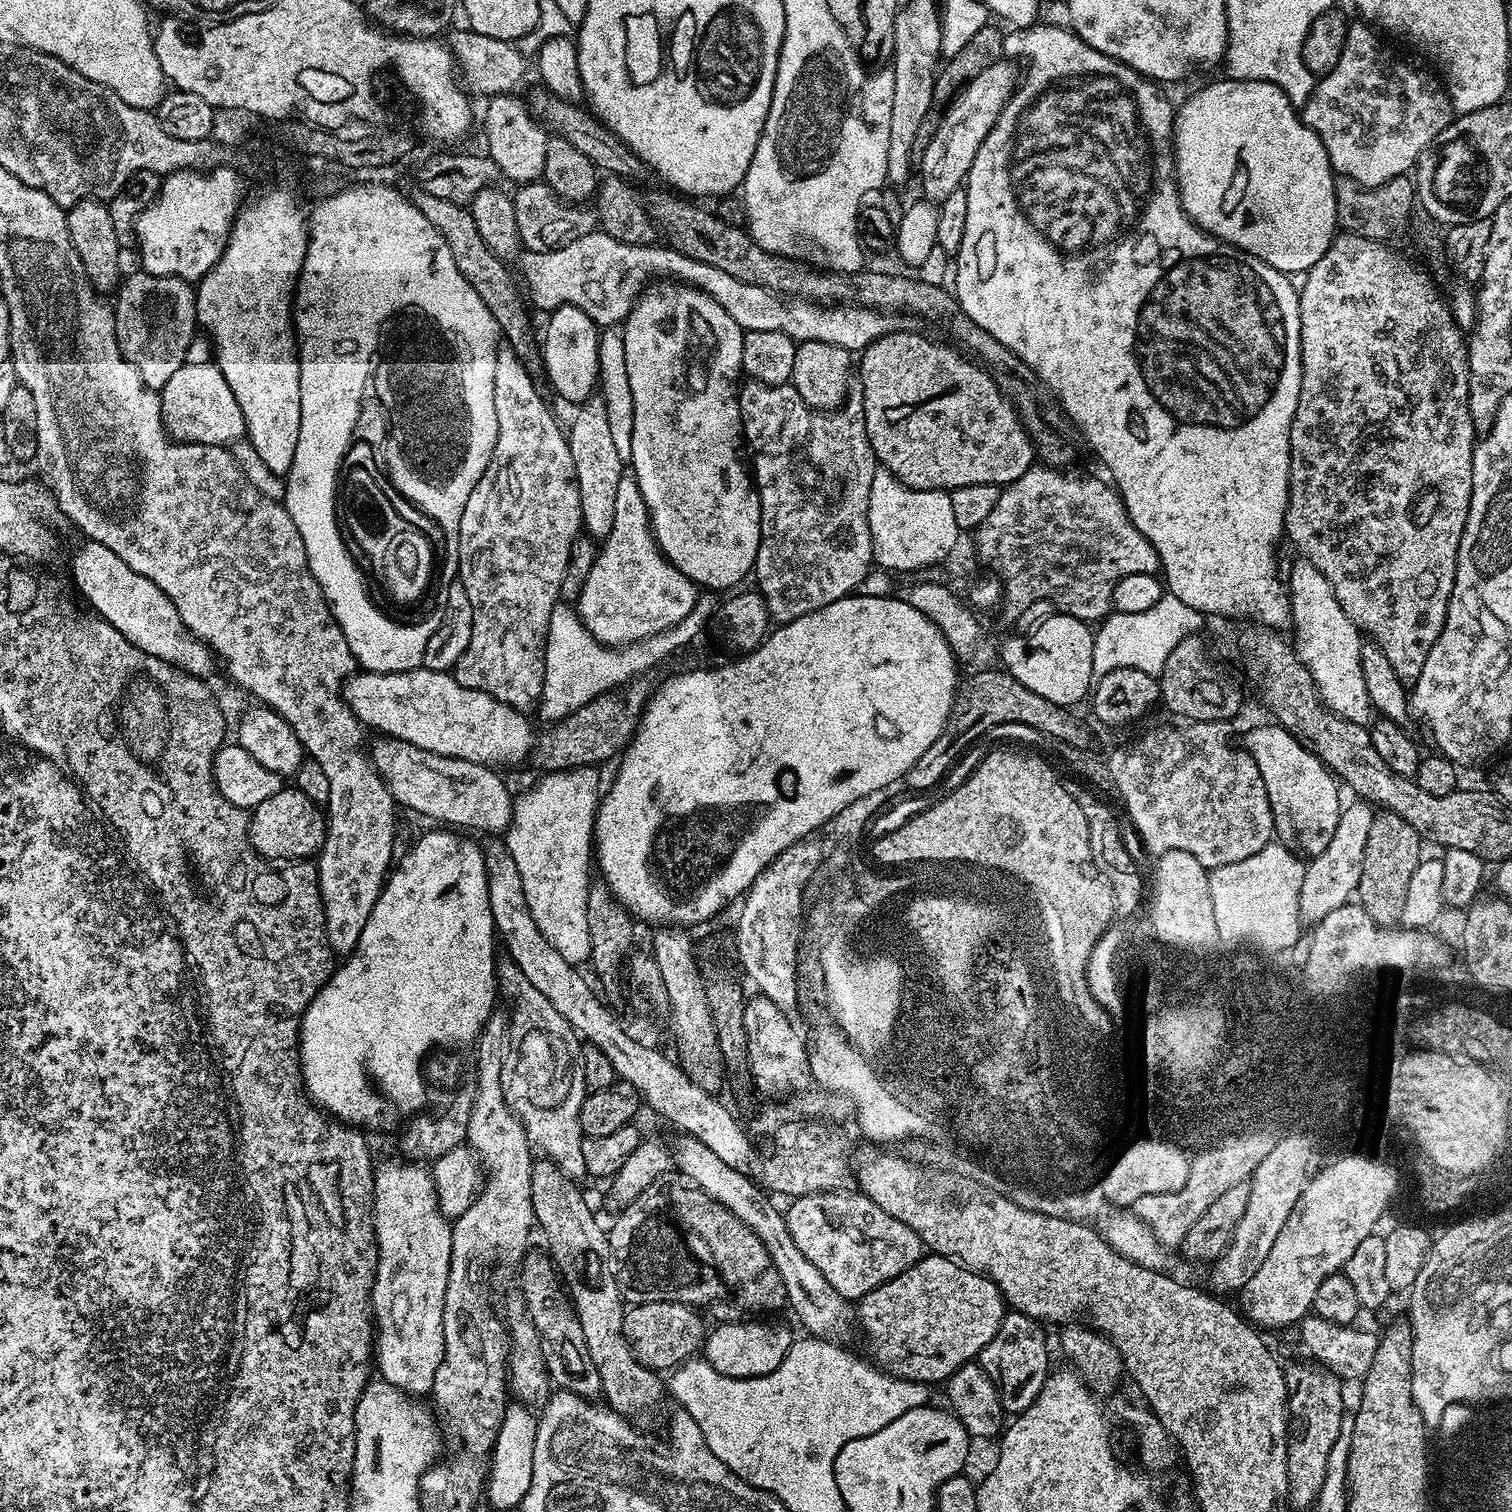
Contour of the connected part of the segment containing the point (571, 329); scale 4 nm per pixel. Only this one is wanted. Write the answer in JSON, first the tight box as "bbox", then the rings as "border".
{"bbox":[542,304,600,406],"border":[[[563,304],[551,313],[542,332],[542,355],[545,375],[552,388],[572,406],[579,406],[597,391],[600,378],[598,325],[581,308]]]}

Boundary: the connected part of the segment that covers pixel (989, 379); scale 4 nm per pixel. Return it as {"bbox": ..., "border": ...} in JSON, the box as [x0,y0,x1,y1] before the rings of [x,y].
{"bbox":[858,330,1034,492],"border":[[[901,330],[887,332],[882,338],[864,349],[858,360],[858,384],[864,390],[864,421],[866,434],[870,438],[870,446],[874,450],[877,461],[892,474],[898,477],[906,486],[914,490],[934,490],[942,492],[964,486],[978,486],[979,484],[997,484],[1007,486],[1013,484],[1026,470],[1034,467],[1034,445],[1031,436],[1020,420],[1015,404],[1006,395],[1005,389],[996,385],[996,380],[991,376],[991,371],[983,372],[976,364],[971,364],[964,356],[959,356],[952,348],[944,344],[935,344],[924,336],[919,336],[916,330]]]}

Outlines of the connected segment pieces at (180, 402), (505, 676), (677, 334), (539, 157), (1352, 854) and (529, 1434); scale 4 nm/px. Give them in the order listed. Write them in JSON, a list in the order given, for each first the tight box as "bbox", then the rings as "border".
[{"bbox":[159,362,246,446],"border":[[[215,362],[184,363],[174,370],[170,382],[159,389],[160,417],[164,430],[173,441],[185,444],[219,444],[232,446],[235,440],[243,441],[246,425],[242,416],[242,406],[234,398],[234,390],[221,374]]]},{"bbox":[456,346,584,710],"border":[[[504,346],[497,351],[494,374],[494,410],[498,410],[496,452],[477,484],[467,489],[462,501],[458,536],[458,578],[464,583],[474,610],[474,630],[470,646],[466,646],[462,658],[456,663],[456,681],[521,710],[535,709],[544,692],[548,623],[557,604],[561,603],[562,578],[566,578],[572,547],[581,539],[584,526],[574,458],[570,454],[565,429],[560,429],[555,414],[540,397],[536,383],[511,347]]]},{"bbox":[623,282,760,589],"border":[[[656,282],[645,287],[644,291],[640,293],[636,305],[633,306],[632,313],[624,321],[623,328],[625,330],[626,371],[630,380],[635,412],[632,447],[630,449],[630,472],[636,477],[636,485],[642,490],[642,498],[648,507],[648,519],[652,522],[652,533],[656,535],[656,542],[660,546],[660,551],[664,553],[669,562],[675,568],[680,568],[701,589],[735,589],[735,584],[742,583],[747,576],[749,579],[750,573],[755,569],[756,555],[760,545],[760,494],[756,490],[749,461],[746,456],[740,453],[742,425],[737,381],[741,379],[744,366],[742,342],[745,331],[738,326],[738,322],[734,322],[734,318],[730,318],[730,314],[726,314],[726,310],[718,302],[714,302],[714,298],[710,298],[710,294],[683,282]]]},{"bbox":[484,94,549,185],"border":[[[516,94],[493,96],[484,108],[484,140],[488,143],[487,155],[496,164],[501,177],[516,180],[517,185],[539,181],[546,166],[546,146],[549,133],[543,124],[528,110],[527,103]]]},{"bbox":[1300,803,1374,926],"border":[[[1356,803],[1360,804],[1352,804],[1349,808],[1347,805],[1341,811],[1334,838],[1330,838],[1330,846],[1326,846],[1320,856],[1311,857],[1307,861],[1300,891],[1300,918],[1305,925],[1315,926],[1326,918],[1330,910],[1335,910],[1353,899],[1362,874],[1362,858],[1366,854],[1366,840],[1370,838],[1374,815],[1371,803]]]},{"bbox":[486,1400,538,1510],"border":[[[519,1400],[511,1401],[504,1409],[503,1420],[496,1432],[495,1446],[489,1461],[489,1475],[486,1480],[486,1500],[489,1500],[492,1507],[498,1510],[514,1507],[517,1509],[523,1503],[533,1474],[538,1424],[537,1413]]]}]

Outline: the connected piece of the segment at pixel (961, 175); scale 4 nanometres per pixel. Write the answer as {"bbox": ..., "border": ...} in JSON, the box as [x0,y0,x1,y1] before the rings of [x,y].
{"bbox":[918,58,1018,202],"border":[[[1005,58],[994,62],[994,66],[986,66],[986,70],[982,70],[982,74],[978,74],[978,78],[974,78],[968,85],[962,89],[948,106],[948,111],[944,113],[944,121],[938,126],[938,130],[932,135],[930,146],[922,149],[921,158],[919,157],[918,166],[920,162],[920,176],[924,179],[923,195],[929,201],[939,202],[945,200],[953,190],[958,190],[968,178],[968,171],[974,162],[976,151],[986,138],[986,134],[998,122],[1000,111],[1008,105],[1008,100],[1011,98],[1013,92],[1018,87],[1018,68],[1016,68],[1011,59]]]}

